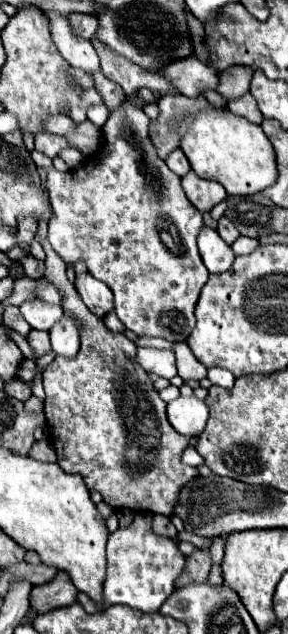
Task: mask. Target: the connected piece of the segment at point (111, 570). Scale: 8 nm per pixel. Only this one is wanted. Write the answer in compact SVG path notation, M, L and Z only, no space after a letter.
M137 513L133 523L127 529L117 529L109 535L107 543L107 579L105 579L105 595L103 603L95 603L85 593L79 592L77 601L87 613L103 611L111 605L129 605L143 613L159 611L163 601L175 589L175 579L179 577L185 565L185 557L179 553L175 541L157 537L151 531L151 515Z

